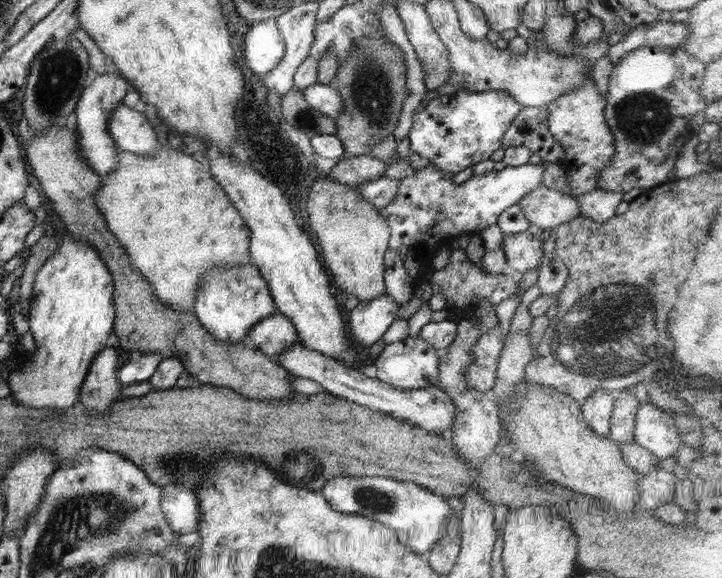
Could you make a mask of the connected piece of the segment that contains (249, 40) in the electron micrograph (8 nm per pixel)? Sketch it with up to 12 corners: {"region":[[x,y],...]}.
{"region":[[276,18],[254,23],[244,56],[264,76],[278,66],[286,45]]}

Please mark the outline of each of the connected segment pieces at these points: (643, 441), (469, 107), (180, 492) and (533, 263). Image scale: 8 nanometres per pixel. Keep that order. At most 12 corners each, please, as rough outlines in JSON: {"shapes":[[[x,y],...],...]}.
{"shapes":[[[639,402],[635,444],[676,458],[683,441],[673,413]],[[506,91],[436,95],[410,150],[456,175],[489,160],[522,109]],[[170,483],[161,507],[179,535],[199,529],[195,490]],[[532,234],[506,235],[507,263],[523,274],[544,264],[543,245]]]}

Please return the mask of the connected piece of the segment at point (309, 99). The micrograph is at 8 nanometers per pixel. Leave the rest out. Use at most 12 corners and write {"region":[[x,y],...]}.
{"region":[[332,84],[300,90],[318,112],[340,119],[343,100]]}

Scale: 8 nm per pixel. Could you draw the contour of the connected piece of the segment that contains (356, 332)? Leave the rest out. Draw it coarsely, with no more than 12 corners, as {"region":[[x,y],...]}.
{"region":[[384,294],[346,313],[358,348],[382,339],[399,307]]}

